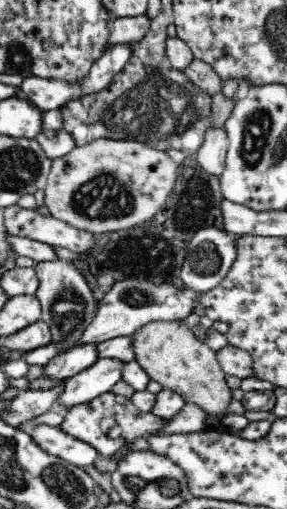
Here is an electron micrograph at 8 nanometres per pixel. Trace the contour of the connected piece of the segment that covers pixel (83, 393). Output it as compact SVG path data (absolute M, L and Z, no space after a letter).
M102 358L86 370L65 379L64 390L59 394L62 410L90 402L93 398L110 392L112 386L122 380L122 364L116 358Z

